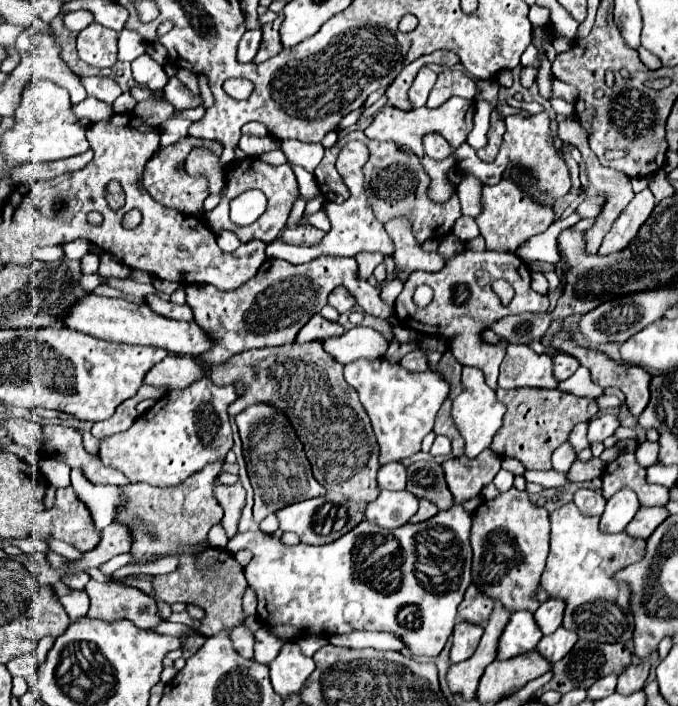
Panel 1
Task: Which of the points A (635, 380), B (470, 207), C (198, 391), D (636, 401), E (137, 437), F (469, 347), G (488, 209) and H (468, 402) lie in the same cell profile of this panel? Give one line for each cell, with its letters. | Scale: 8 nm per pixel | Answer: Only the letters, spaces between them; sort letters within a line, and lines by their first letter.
A D
B
C E
F
G
H

